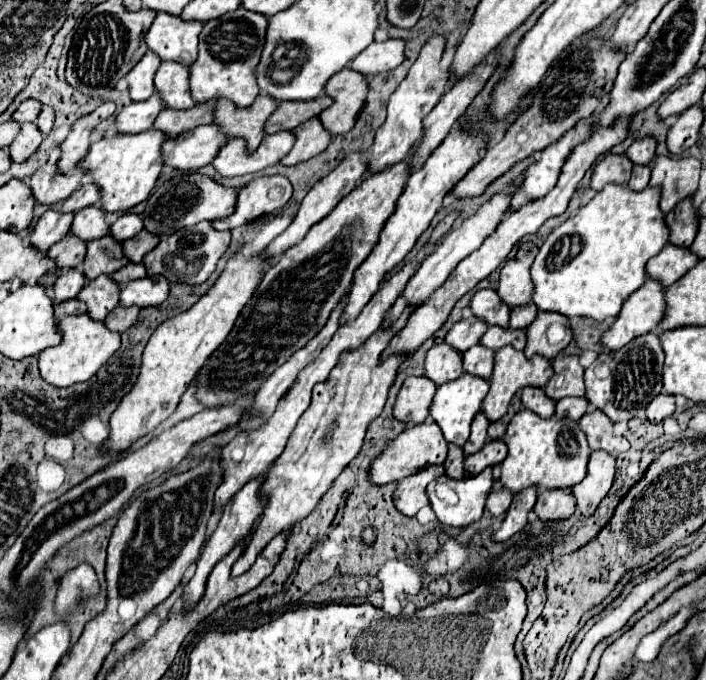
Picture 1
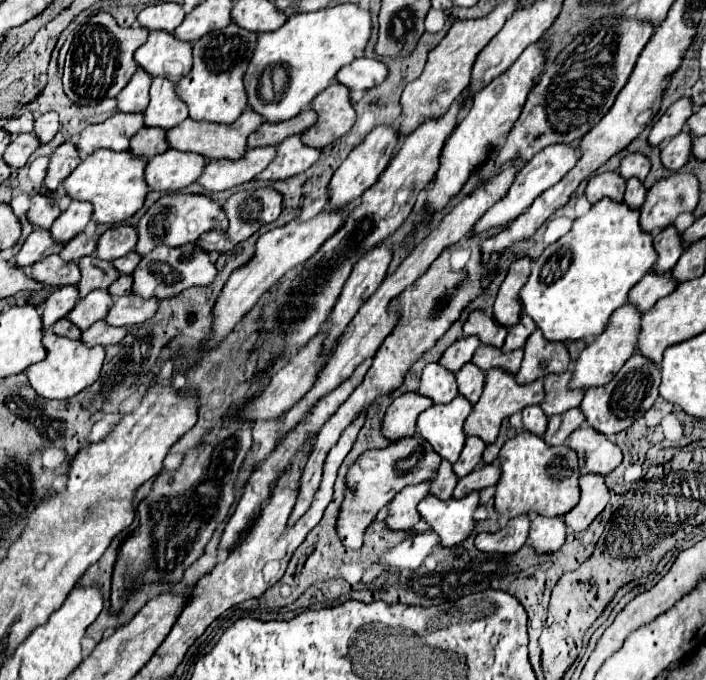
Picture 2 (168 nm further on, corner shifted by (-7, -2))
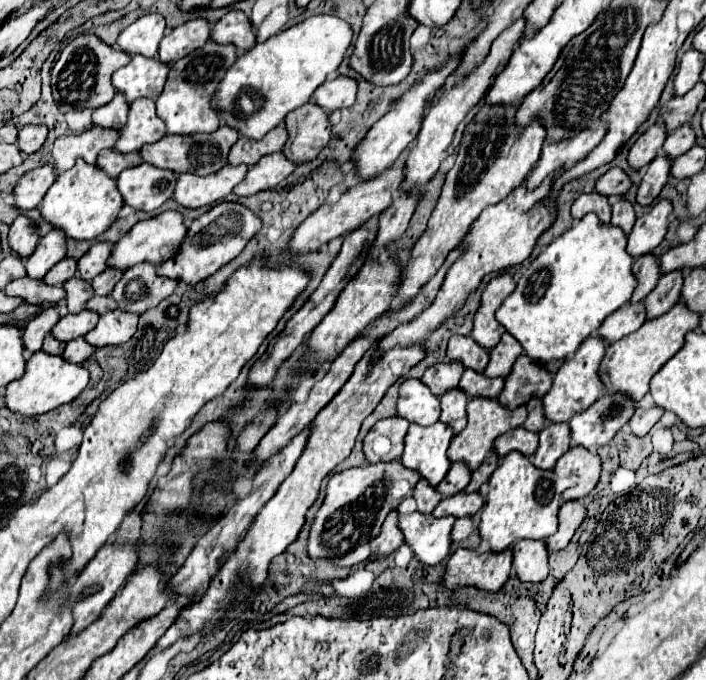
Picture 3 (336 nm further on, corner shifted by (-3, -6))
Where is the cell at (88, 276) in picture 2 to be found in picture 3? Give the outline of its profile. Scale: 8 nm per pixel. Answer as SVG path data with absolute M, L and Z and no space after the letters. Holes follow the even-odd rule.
M72 277L64 283L66 289L66 307L70 313L80 313L86 301L94 295L90 281L80 281L80 277Z

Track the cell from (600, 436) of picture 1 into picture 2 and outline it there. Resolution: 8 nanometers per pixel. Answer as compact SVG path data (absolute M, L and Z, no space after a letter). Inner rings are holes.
M586 425L568 437L568 447L576 451L576 455L584 461L586 473L608 475L622 461L622 451L602 433L596 433Z

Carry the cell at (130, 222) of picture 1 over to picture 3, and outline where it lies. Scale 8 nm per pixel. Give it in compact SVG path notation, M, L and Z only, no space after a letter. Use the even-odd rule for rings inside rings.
M94 243L80 259L78 259L78 277L84 281L92 281L108 267L108 257L112 255L112 243Z

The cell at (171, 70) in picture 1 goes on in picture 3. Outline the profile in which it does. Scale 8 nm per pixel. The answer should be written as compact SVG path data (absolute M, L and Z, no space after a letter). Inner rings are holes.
M140 99L130 105L128 123L120 129L120 139L114 145L114 149L120 153L130 153L162 137L164 137L164 121L156 117L154 101Z

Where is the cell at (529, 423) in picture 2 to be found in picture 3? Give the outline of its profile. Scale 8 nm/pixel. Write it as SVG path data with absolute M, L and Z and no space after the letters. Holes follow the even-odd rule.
M524 427L512 429L512 431L504 433L504 435L500 435L496 439L494 447L500 453L500 457L504 457L510 451L520 451L524 455L532 455L536 451L536 447L538 447L538 433L528 431Z

